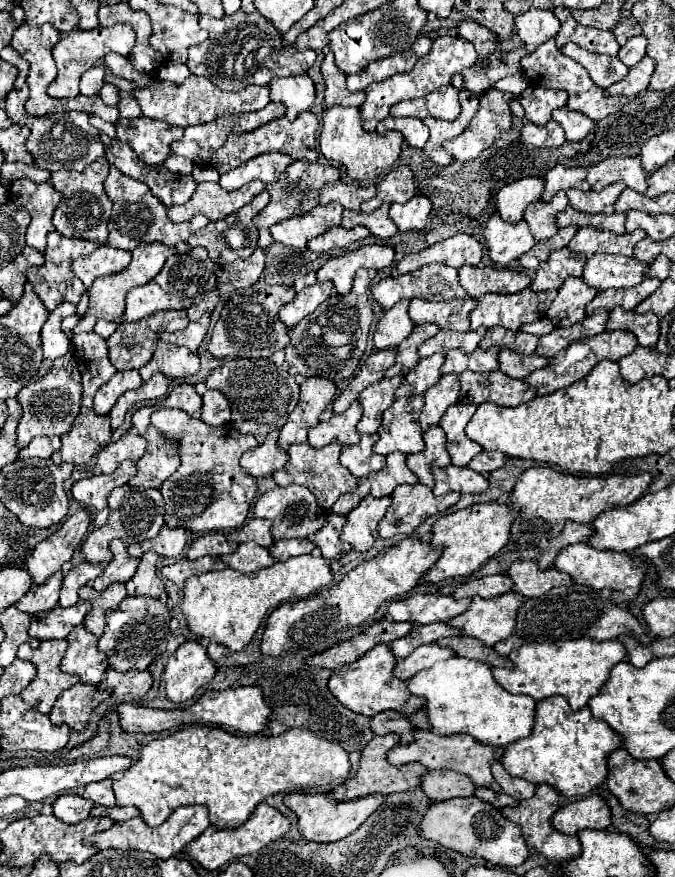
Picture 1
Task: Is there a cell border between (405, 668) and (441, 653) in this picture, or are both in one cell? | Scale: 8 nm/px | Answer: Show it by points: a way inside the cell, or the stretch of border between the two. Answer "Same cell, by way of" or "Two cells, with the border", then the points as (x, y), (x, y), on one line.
Same cell, by way of (423, 661)

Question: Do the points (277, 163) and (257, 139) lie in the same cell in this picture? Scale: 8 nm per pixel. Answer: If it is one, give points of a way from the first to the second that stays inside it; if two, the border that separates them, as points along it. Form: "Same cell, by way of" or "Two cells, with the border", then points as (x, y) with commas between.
Two cells, with the border (221, 175), (241, 166), (244, 162), (256, 156), (260, 156), (260, 154), (281, 152), (282, 154), (289, 154), (293, 161)

